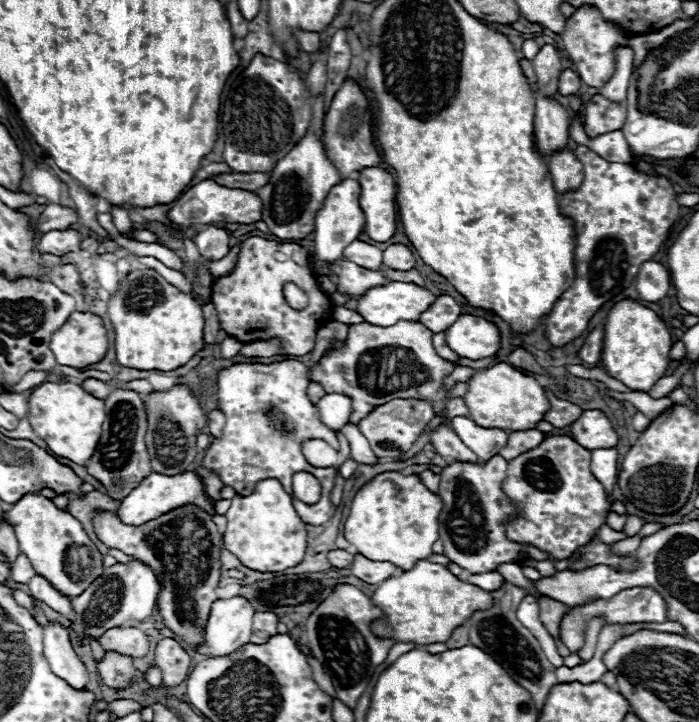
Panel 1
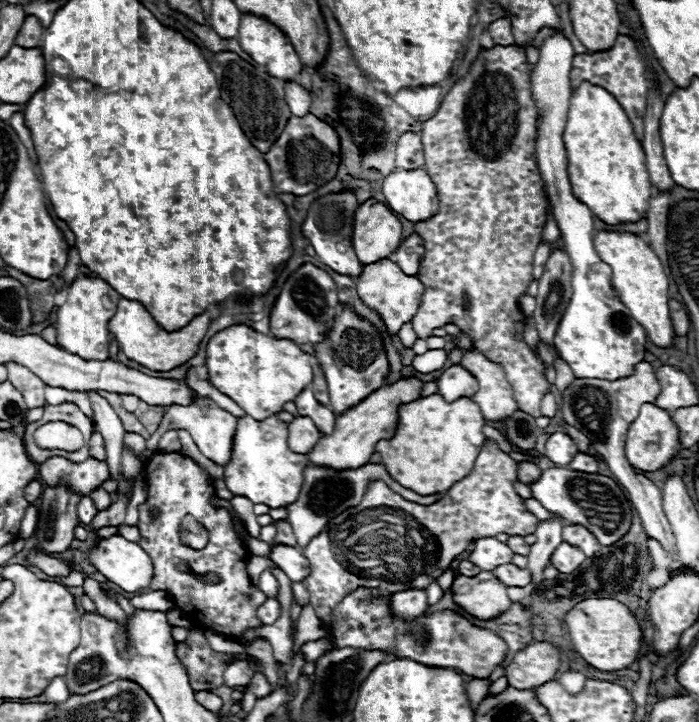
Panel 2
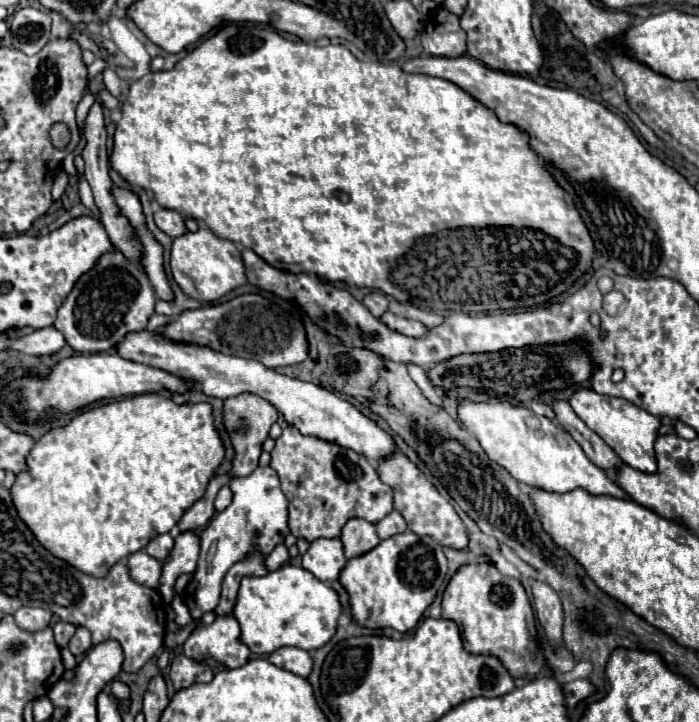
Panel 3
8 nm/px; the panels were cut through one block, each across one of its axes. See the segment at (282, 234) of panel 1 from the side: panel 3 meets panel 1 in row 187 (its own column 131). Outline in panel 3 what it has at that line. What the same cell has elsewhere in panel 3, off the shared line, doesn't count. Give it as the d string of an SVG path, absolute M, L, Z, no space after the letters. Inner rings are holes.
M118 250L108 252L78 280L70 296L58 308L54 328L60 330L76 352L106 352L120 344L130 332L142 332L154 312L154 292L148 276L130 264Z

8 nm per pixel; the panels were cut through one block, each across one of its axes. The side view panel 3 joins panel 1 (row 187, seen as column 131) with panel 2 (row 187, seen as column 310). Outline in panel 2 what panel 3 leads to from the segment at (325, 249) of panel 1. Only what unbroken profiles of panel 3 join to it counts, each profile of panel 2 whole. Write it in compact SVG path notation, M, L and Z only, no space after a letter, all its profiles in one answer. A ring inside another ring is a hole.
M394 170L382 184L386 204L410 222L428 220L438 212L438 192L424 170Z

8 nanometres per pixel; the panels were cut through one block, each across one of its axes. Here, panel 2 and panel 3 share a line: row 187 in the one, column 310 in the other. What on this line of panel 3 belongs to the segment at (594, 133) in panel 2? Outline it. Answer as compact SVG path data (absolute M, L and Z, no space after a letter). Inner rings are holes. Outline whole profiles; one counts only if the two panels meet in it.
M284 564L260 578L244 578L234 606L234 616L242 628L242 642L254 654L270 654L282 646L296 646L308 652L318 650L336 634L340 614L338 592L306 568L292 564Z

